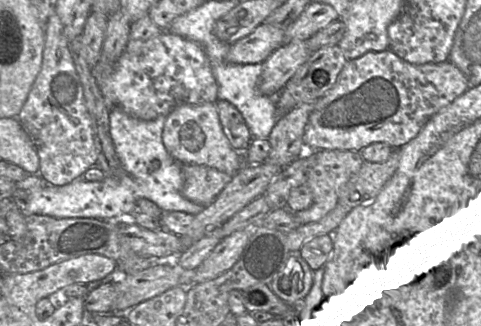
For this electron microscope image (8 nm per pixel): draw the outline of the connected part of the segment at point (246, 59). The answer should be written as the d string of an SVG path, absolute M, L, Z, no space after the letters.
M262 23L249 35L230 45L226 61L231 64L262 64L285 43L285 29Z

